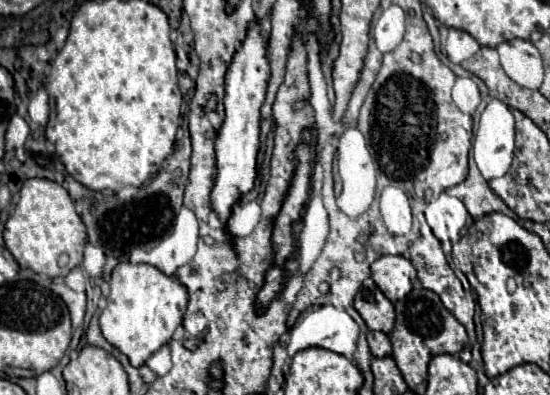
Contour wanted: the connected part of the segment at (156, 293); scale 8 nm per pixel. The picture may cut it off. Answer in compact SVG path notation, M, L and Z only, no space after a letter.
M118 262L112 268L108 304L100 314L100 330L104 338L128 356L132 366L142 366L154 350L168 344L174 330L182 324L188 306L186 286L174 276L166 276L152 264Z

